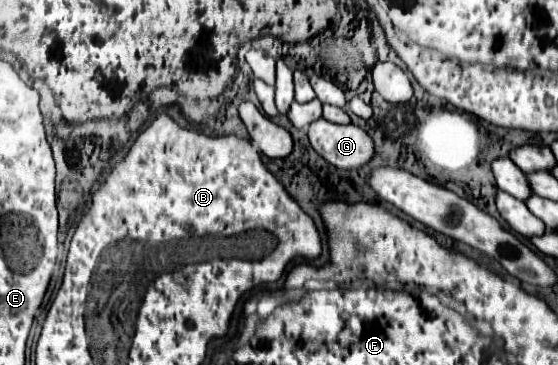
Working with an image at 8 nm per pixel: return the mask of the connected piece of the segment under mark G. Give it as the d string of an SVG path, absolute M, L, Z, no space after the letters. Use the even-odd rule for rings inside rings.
M324 118L316 120L308 128L312 148L330 164L342 170L360 168L374 154L372 138L354 124L332 124Z

